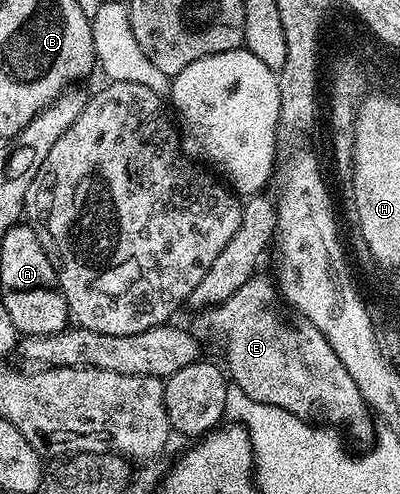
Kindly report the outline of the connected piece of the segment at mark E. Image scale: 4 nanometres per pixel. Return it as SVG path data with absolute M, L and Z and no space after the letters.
M261 277L250 278L249 282L243 284L243 288L239 288L239 292L231 295L226 302L218 302L216 306L208 307L204 312L198 313L201 315L197 318L196 333L201 335L208 330L221 330L222 336L225 337L224 365L227 367L228 377L232 385L247 392L251 400L283 408L296 418L301 418L310 424L328 424L333 428L349 426L350 432L359 441L368 443L375 430L374 419L355 380L351 380L351 372L343 368L331 344L327 344L327 340L310 322L302 321L301 326L292 326L291 323L285 322L284 316L277 311L277 306L273 303L279 298L278 287L270 279L269 283L267 279Z

